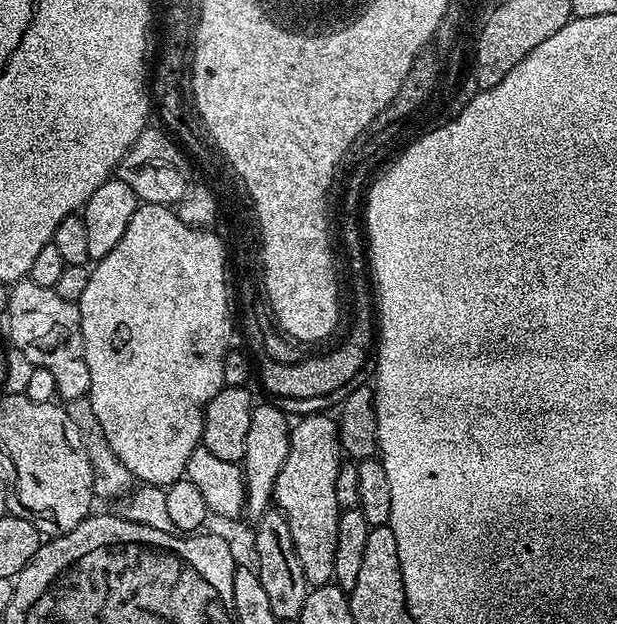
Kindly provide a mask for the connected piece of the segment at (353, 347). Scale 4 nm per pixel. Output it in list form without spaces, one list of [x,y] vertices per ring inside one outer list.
[[[373,316],[369,320],[362,320],[362,324],[358,324],[358,332],[354,332],[354,340],[343,339],[335,352],[326,352],[323,356],[311,354],[307,360],[298,364],[272,360],[263,364],[260,366],[262,384],[270,391],[271,397],[280,398],[320,398],[324,394],[342,392],[347,386],[355,383],[354,375],[365,366],[366,355],[369,352],[371,355],[375,340],[376,320]]]

